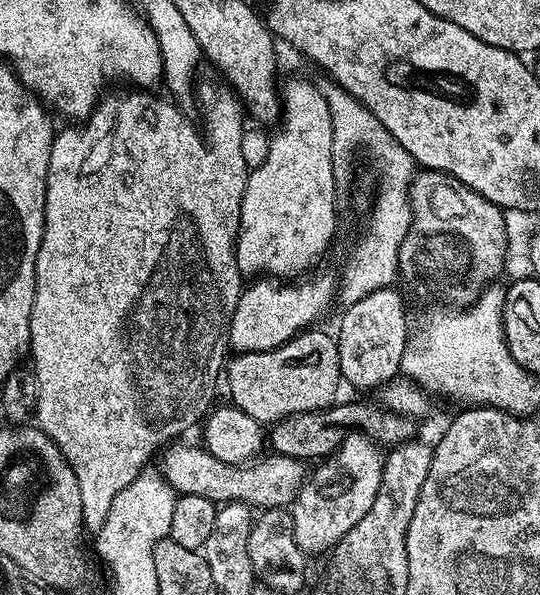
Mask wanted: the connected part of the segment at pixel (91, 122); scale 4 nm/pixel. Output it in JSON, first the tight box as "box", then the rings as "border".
{"box":[29,79,248,534],"border":[[[221,79],[206,80],[197,85],[196,100],[202,104],[202,136],[194,129],[194,124],[189,120],[187,113],[173,99],[165,98],[161,100],[158,96],[153,96],[155,93],[150,90],[130,90],[134,92],[114,92],[103,95],[98,101],[93,112],[81,121],[77,126],[66,126],[66,128],[57,133],[52,142],[52,154],[48,158],[48,182],[46,183],[46,205],[44,206],[44,234],[40,242],[40,250],[36,254],[36,290],[34,291],[34,301],[32,302],[32,318],[30,319],[30,347],[29,355],[34,355],[34,363],[32,369],[37,376],[38,382],[38,398],[36,411],[37,427],[42,429],[44,434],[48,434],[48,438],[52,438],[56,442],[56,446],[60,446],[60,450],[64,454],[64,458],[72,466],[72,470],[76,474],[76,482],[80,482],[80,502],[82,503],[82,526],[87,533],[97,534],[104,520],[108,518],[108,512],[112,510],[112,502],[116,499],[116,494],[120,494],[120,490],[124,490],[124,486],[128,486],[141,472],[147,471],[150,459],[159,455],[160,449],[163,446],[169,445],[171,442],[177,441],[181,432],[186,432],[194,423],[197,425],[209,413],[212,405],[215,403],[214,391],[220,388],[220,377],[224,372],[224,365],[228,360],[228,345],[230,342],[230,323],[232,322],[232,314],[236,314],[236,306],[242,297],[242,289],[244,287],[244,277],[238,268],[236,262],[236,242],[238,241],[238,231],[240,230],[240,212],[241,199],[244,198],[244,190],[248,175],[248,165],[246,166],[246,148],[242,145],[242,116],[244,117],[244,105],[239,100],[234,89],[229,84]]]}

